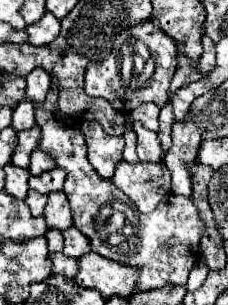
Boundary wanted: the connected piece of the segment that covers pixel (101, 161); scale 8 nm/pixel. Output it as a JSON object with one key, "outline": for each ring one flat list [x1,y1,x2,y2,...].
{"outline":[[81,122,87,142,87,158,103,178,111,178,115,166,123,160,123,136,109,136,97,122]]}

